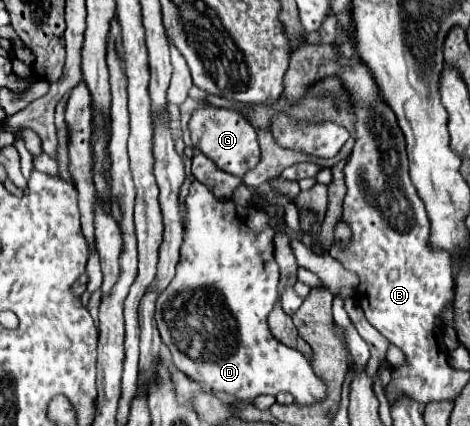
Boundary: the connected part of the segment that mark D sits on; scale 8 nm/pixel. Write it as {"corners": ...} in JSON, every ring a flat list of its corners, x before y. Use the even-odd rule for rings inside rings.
{"corners":[[193,181,185,199,187,219,185,237,181,245,181,259,175,279,157,299,157,327,163,343,169,347,173,365,195,379,201,387,215,393,237,397,239,401,253,401,255,397,279,391,293,393,301,405,319,401,325,397,325,383,313,373,309,359,297,349,289,349,277,341,267,325,267,315,277,301,279,269,275,263,271,219,261,209,239,207,233,201,217,199,205,185]]}

